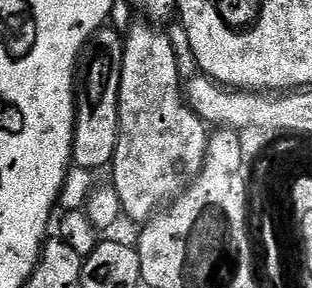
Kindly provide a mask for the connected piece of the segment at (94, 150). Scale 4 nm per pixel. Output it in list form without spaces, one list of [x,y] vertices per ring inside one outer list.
[[[104,28],[95,33],[94,44],[84,46],[79,54],[79,66],[99,66],[95,74],[82,75],[81,85],[75,91],[75,135],[71,156],[74,165],[92,172],[99,172],[102,166],[110,167],[117,151],[118,142],[118,93],[121,89],[121,70],[124,35],[114,28]]]

